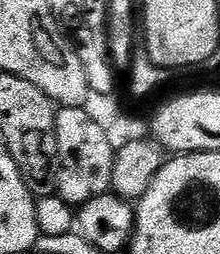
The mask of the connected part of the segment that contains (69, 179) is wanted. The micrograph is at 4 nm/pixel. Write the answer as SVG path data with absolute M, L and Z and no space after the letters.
M84 107L79 109L58 108L57 142L59 151L56 164L59 168L56 170L55 189L65 202L79 207L83 203L87 203L87 199L95 199L95 195L110 192L115 150L108 143L103 128L91 119Z

